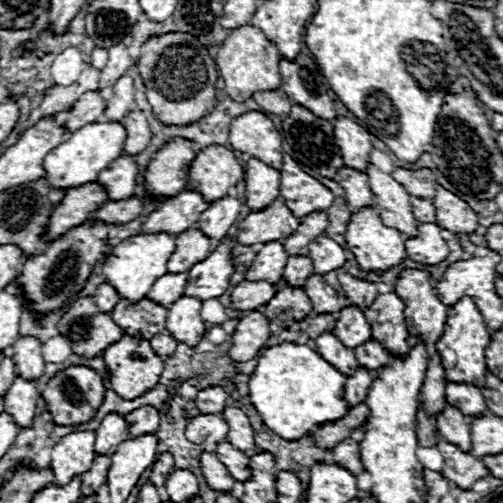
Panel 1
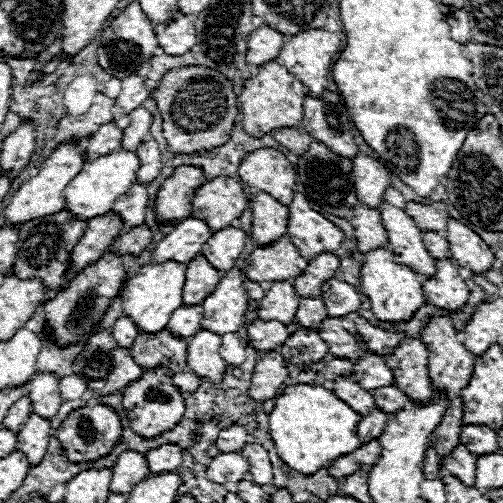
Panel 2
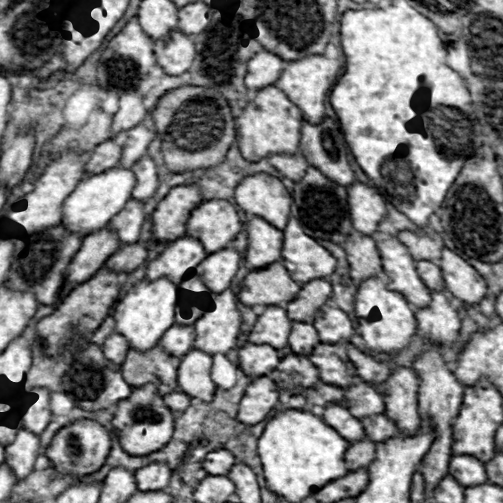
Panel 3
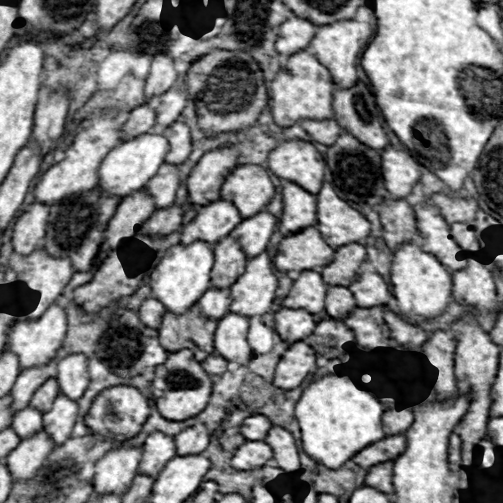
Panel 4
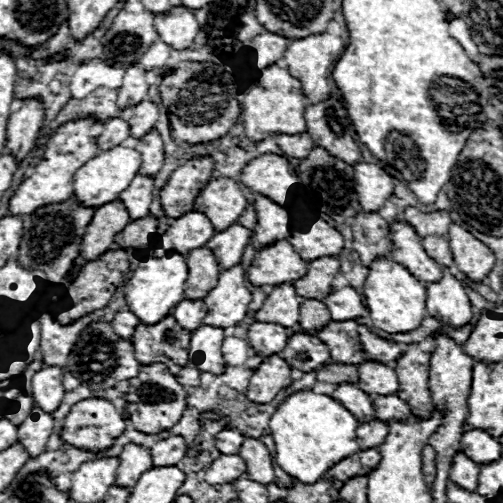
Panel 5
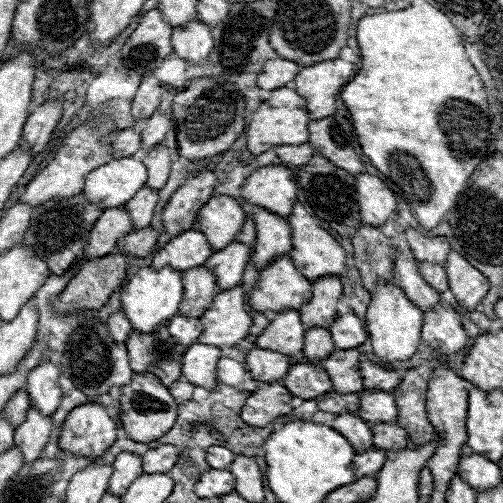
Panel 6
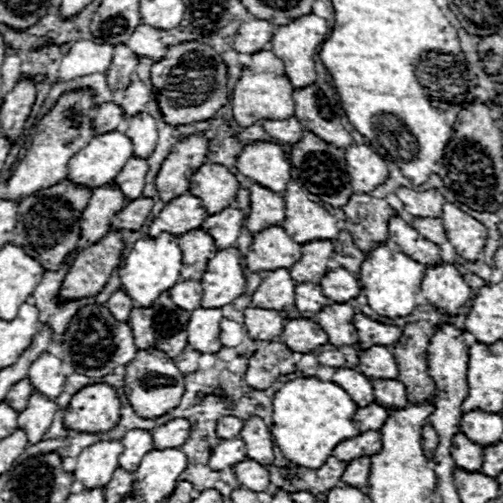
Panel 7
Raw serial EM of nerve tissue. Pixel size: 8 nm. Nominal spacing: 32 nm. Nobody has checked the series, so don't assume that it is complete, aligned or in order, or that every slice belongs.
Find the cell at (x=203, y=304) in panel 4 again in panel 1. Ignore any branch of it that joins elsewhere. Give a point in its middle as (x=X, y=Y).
(x=167, y=291)

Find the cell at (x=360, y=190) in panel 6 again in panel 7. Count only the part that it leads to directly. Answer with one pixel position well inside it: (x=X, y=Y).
(x=366, y=170)

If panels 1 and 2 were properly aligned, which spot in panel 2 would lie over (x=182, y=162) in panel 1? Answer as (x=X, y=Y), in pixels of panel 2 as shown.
(x=187, y=191)

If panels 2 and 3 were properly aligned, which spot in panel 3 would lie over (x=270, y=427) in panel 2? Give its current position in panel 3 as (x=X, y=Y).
(x=258, y=450)

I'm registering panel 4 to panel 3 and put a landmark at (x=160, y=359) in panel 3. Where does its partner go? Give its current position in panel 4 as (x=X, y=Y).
(x=196, y=324)

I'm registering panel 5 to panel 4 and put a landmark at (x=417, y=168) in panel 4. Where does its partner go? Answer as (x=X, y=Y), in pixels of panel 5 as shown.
(x=389, y=180)

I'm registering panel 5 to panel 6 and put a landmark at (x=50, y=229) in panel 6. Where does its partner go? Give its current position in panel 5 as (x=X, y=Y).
(x=45, y=236)

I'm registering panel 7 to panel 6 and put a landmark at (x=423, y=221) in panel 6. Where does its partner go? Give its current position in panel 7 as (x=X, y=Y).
(x=412, y=176)

